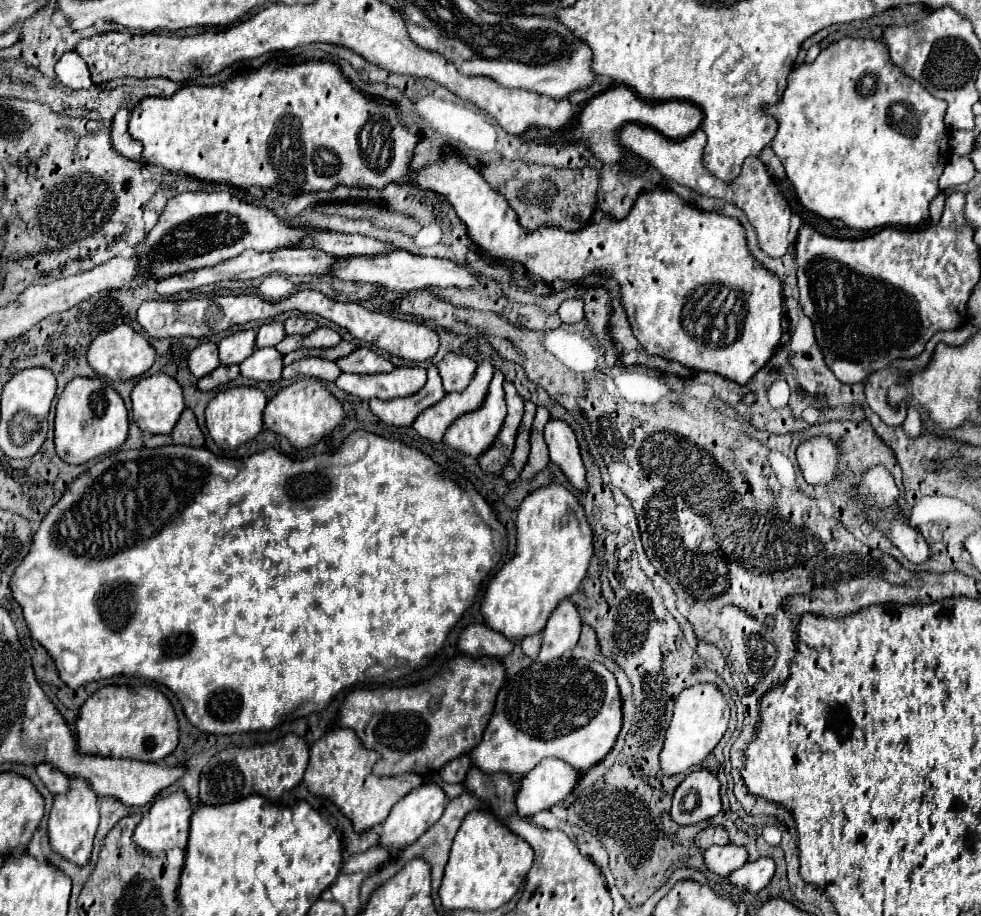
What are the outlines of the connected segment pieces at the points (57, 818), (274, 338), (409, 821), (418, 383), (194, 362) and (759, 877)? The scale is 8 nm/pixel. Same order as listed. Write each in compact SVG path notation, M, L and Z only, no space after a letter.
M80 777L70 779L70 789L62 795L54 797L54 805L48 815L48 835L50 835L50 845L52 849L62 855L64 859L76 863L76 865L86 865L88 857L92 853L92 839L98 829L98 797L88 785L88 781Z
M268 323L268 325L262 325L258 329L258 335L256 335L256 347L274 347L282 341L284 337L284 325L282 323Z
M428 783L428 785L422 785L420 789L414 789L412 793L402 797L402 801L398 801L392 807L392 813L382 823L380 845L384 845L384 847L406 847L406 845L410 845L412 841L416 841L422 833L426 833L442 817L446 803L448 803L446 793L436 783Z
M396 367L382 375L352 375L342 373L336 379L336 387L344 393L358 397L362 401L370 399L396 399L416 393L424 387L426 369L424 367Z
M202 343L188 355L188 369L196 379L208 375L218 365L220 365L220 359L218 359L216 343Z
M762 857L758 861L748 861L746 865L742 865L740 869L736 869L728 879L732 885L736 885L738 889L744 889L744 891L760 891L764 889L770 879L774 875L774 859L770 857Z

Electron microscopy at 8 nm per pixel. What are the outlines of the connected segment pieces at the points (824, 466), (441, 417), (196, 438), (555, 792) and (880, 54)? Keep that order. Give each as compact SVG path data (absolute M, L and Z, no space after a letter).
M810 437L796 447L796 463L810 485L830 485L838 475L840 451L828 437Z
M488 361L478 363L468 387L460 393L448 393L436 405L424 409L424 413L420 413L420 417L416 417L416 421L412 423L414 431L424 439L442 441L444 431L454 419L480 407L480 403L484 401L484 393L488 391L488 381L492 379L492 373L494 367Z
M186 409L176 427L172 429L172 433L168 435L172 445L188 445L188 447L202 447L204 445L204 437L202 431L198 429L198 423L194 419L194 413L190 409Z
M544 761L520 781L520 793L516 797L516 807L520 817L532 817L540 811L552 809L566 801L580 781L580 773L560 761Z
M844 37L828 45L826 49L822 49L816 61L796 65L788 75L788 87L784 91L784 97L776 105L766 105L764 111L770 117L774 117L778 123L778 133L772 141L772 149L776 157L782 161L786 177L794 185L802 207L824 219L842 219L852 229L868 231L868 229L878 229L884 225L886 227L914 227L922 223L924 219L928 219L928 205L936 197L936 193L940 193L938 179L946 163L950 161L950 149L948 149L950 133L944 125L944 107L946 107L944 101L932 97L924 87L916 85L916 81L912 81L910 77L902 77L898 69L892 69L892 63L888 61L888 53L884 53L884 45L880 45L880 41Z

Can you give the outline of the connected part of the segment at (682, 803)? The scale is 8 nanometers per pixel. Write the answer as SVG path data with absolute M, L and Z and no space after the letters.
M700 769L678 785L670 815L678 825L696 825L718 815L720 807L720 781L714 773Z

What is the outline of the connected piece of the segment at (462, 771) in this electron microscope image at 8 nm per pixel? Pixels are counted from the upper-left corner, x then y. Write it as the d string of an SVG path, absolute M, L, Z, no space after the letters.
M464 755L464 757L458 757L456 761L450 761L448 765L444 765L436 775L442 777L442 781L446 781L446 783L464 783L470 767L472 767L472 761L468 755Z

